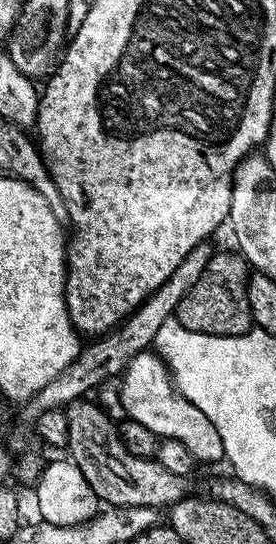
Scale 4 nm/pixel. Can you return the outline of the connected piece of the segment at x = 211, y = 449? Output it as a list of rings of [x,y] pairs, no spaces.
[[[153,350],[141,351],[130,359],[126,370],[120,376],[122,382],[122,407],[129,418],[152,433],[164,439],[184,441],[188,445],[188,453],[199,463],[222,463],[225,460],[224,441],[220,441],[220,433],[216,433],[216,425],[196,409],[192,401],[188,401],[174,386],[170,377],[170,368]]]

